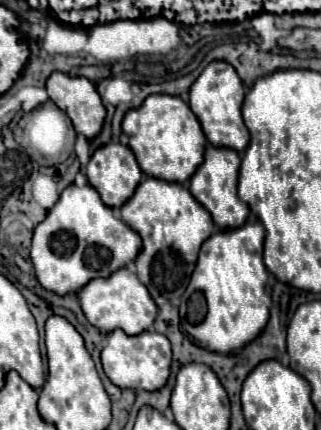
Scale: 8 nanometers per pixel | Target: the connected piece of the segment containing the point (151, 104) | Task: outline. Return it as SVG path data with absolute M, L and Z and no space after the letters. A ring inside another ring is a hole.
M149 95L139 109L127 111L123 133L129 137L129 147L135 153L141 171L149 177L161 177L163 181L189 181L193 169L201 165L207 147L203 129L189 105L183 103L181 97L171 95Z

